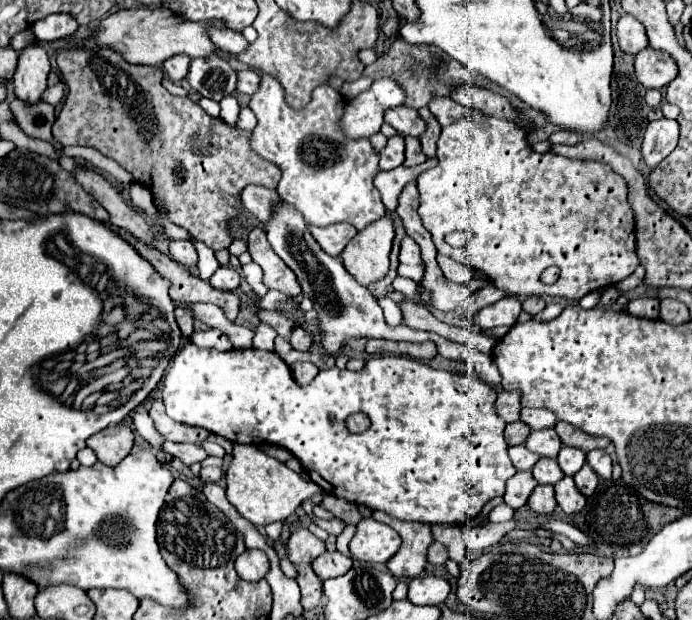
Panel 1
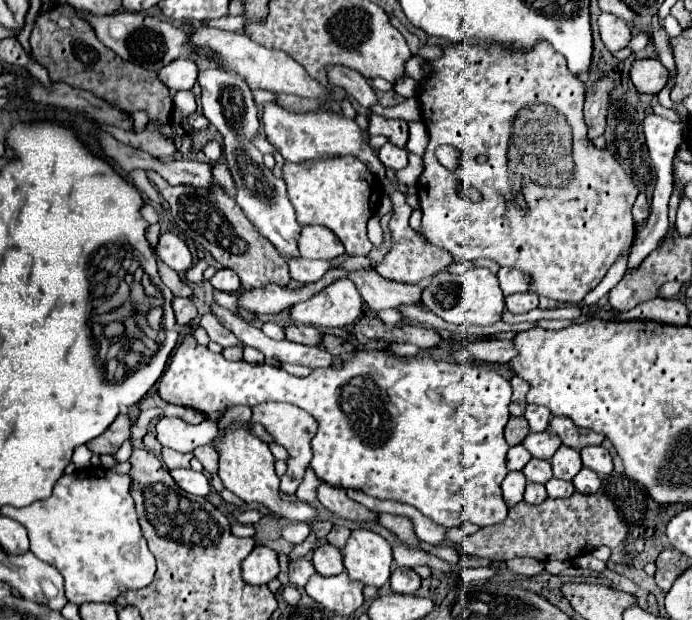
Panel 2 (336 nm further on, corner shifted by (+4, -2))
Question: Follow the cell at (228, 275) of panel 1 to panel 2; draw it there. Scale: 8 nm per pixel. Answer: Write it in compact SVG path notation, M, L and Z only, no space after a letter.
M220 268L220 270L212 276L210 284L212 284L216 290L234 294L234 292L238 292L238 288L240 288L240 278L238 278L238 274L236 274L234 270L230 270L230 268Z

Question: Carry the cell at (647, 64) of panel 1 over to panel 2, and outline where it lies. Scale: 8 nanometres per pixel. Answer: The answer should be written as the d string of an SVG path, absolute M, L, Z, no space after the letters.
M656 58L634 60L630 80L640 94L658 94L668 82L668 70Z

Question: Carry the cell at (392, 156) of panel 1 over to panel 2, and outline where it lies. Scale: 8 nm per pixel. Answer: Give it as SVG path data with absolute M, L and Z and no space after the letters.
M386 142L386 144L380 148L378 158L380 158L380 162L382 162L384 166L392 168L394 172L406 168L406 164L408 164L408 152L406 152L404 148L398 148L398 146L390 144L390 142Z

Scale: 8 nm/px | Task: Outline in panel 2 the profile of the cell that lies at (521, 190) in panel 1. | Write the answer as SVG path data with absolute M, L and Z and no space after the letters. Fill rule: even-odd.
M546 40L536 42L528 52L514 52L502 44L488 44L484 48L464 42L448 44L442 48L440 58L428 60L428 68L430 76L420 82L416 94L422 118L430 134L430 142L424 154L424 172L416 184L424 238L440 248L446 248L456 262L492 258L500 266L512 266L530 274L530 292L538 296L546 296L564 304L582 302L572 298L584 298L590 290L594 290L606 276L608 268L616 262L616 258L632 244L632 204L638 196L638 188L624 172L624 168L614 160L614 156L608 150L598 150L586 136L586 124L582 118L586 86L568 70L566 58L558 54ZM524 104L554 104L554 108L566 112L574 132L574 178L566 188L540 188L538 184L526 182L522 194L528 204L528 212L512 204L514 196L506 168L510 120L518 108L524 108ZM440 144L450 144L460 152L458 168L448 170L438 162L434 150ZM480 156L486 156L486 160L480 162ZM470 188L476 190L480 198L472 200Z

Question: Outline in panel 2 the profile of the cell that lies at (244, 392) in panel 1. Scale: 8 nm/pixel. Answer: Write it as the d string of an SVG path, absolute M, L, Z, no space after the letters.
M186 336L176 348L162 380L158 380L158 392L166 402L188 406L202 414L212 414L238 404L252 408L268 400L290 402L318 420L310 466L322 482L338 488L356 488L380 500L412 504L444 528L460 526L462 522L492 526L506 518L508 508L502 500L500 484L508 474L504 426L510 418L508 406L512 386L510 380L490 368L436 362L430 356L394 356L370 348L360 350L340 368L318 368L304 378L296 378L270 364L224 360L222 354L214 354L206 346L198 346L192 336Z

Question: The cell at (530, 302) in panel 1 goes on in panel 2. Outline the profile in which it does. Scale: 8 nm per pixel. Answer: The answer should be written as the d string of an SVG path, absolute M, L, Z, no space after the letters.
M526 292L526 294L510 294L506 296L506 310L510 310L512 314L524 314L530 312L538 306L538 296L534 292Z

